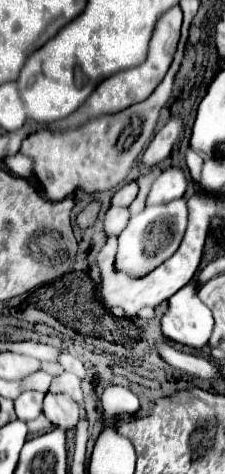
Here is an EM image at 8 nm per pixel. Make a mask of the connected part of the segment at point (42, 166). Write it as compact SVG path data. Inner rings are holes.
M182 52L174 56L164 80L144 102L138 102L118 114L96 118L72 132L64 132L64 134L40 132L28 136L22 142L20 152L34 160L34 176L48 200L64 200L68 196L74 196L78 190L86 194L114 190L126 180L138 154L144 150L146 142L154 134L154 126L162 106L172 96L174 76L180 68L180 60L182 60Z

